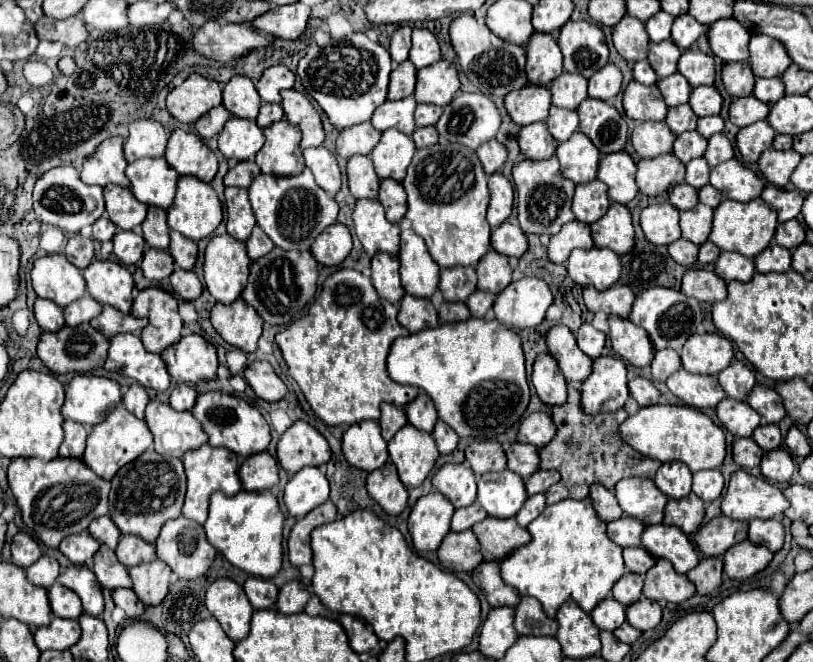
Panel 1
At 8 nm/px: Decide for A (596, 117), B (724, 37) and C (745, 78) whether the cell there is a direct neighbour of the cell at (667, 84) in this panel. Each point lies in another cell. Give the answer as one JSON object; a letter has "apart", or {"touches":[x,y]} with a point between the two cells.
{"A":"apart","B":"apart","C":"apart"}

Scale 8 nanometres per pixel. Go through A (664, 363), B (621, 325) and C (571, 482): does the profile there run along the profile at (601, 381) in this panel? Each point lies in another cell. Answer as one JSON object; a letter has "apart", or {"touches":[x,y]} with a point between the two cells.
{"A":"apart","B":{"touches":[622,359]},"C":{"touches":[595,414]}}

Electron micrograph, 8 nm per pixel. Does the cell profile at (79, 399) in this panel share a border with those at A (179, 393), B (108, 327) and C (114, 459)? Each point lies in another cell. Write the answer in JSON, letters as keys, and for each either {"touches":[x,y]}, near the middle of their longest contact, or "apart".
{"A":"apart","B":"apart","C":{"touches":[107,415]}}

